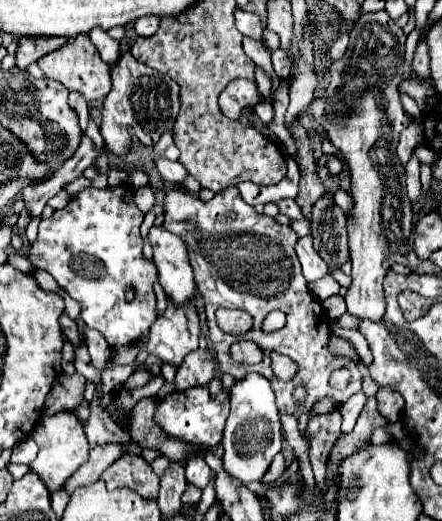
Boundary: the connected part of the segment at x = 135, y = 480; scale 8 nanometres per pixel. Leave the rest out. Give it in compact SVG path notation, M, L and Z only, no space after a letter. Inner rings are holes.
M125 454L119 458L101 474L101 480L107 482L109 490L131 488L147 500L157 500L159 476L151 470L149 462L137 454Z

